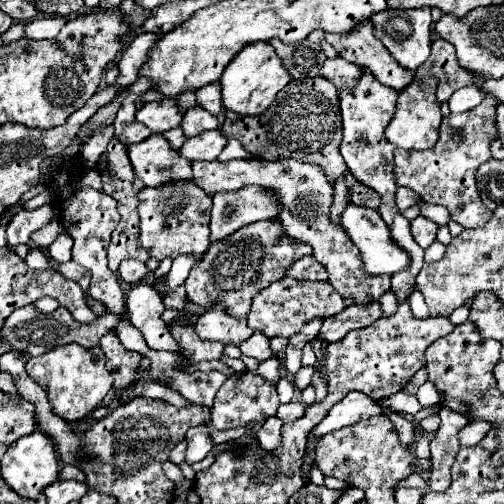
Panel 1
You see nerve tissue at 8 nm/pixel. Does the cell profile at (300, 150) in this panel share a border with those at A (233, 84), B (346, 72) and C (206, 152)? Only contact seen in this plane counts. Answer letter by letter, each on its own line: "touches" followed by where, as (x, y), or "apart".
A: touches (259, 114)
B: touches (329, 81)
C: touches (223, 132)

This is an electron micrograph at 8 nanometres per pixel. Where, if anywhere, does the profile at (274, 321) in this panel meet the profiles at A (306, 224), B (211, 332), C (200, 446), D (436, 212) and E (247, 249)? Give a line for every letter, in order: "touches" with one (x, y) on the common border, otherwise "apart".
A: touches (335, 290)
B: touches (249, 325)
C: apart
D: apart
E: touches (260, 291)

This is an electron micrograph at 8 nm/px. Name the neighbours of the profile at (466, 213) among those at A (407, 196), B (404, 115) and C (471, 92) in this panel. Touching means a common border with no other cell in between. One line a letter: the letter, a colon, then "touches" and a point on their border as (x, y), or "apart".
A: touches (412, 190)
B: touches (426, 149)
C: touches (471, 108)

